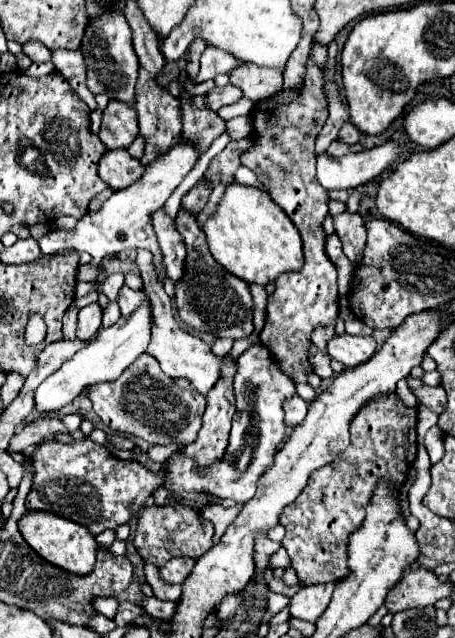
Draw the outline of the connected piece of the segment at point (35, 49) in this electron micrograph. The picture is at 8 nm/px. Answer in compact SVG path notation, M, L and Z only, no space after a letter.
M29 40L29 44L23 44L23 52L25 52L33 62L47 62L47 60L51 60L51 52L49 52L41 42Z

